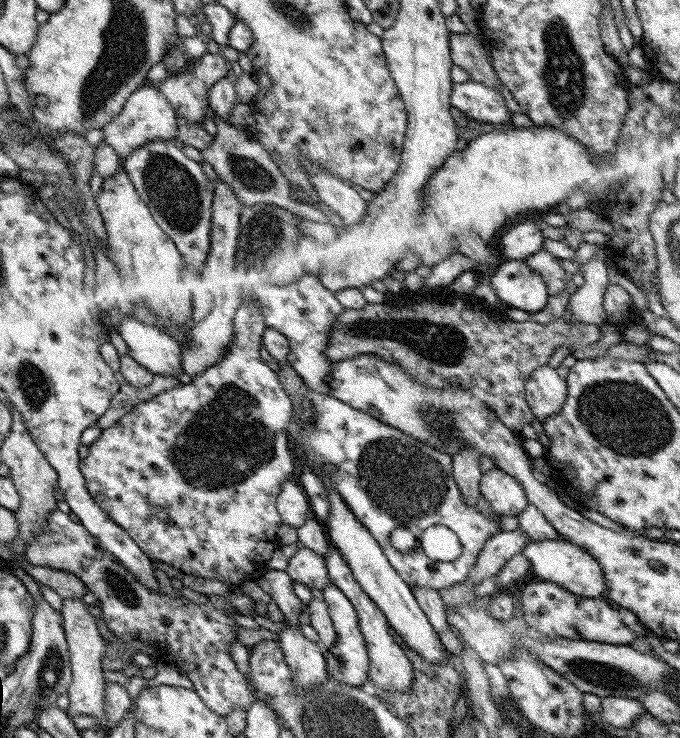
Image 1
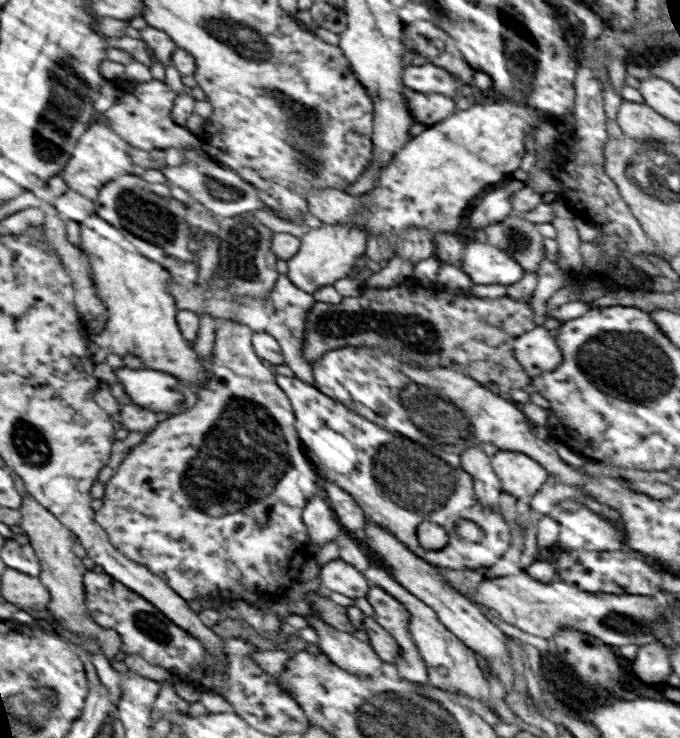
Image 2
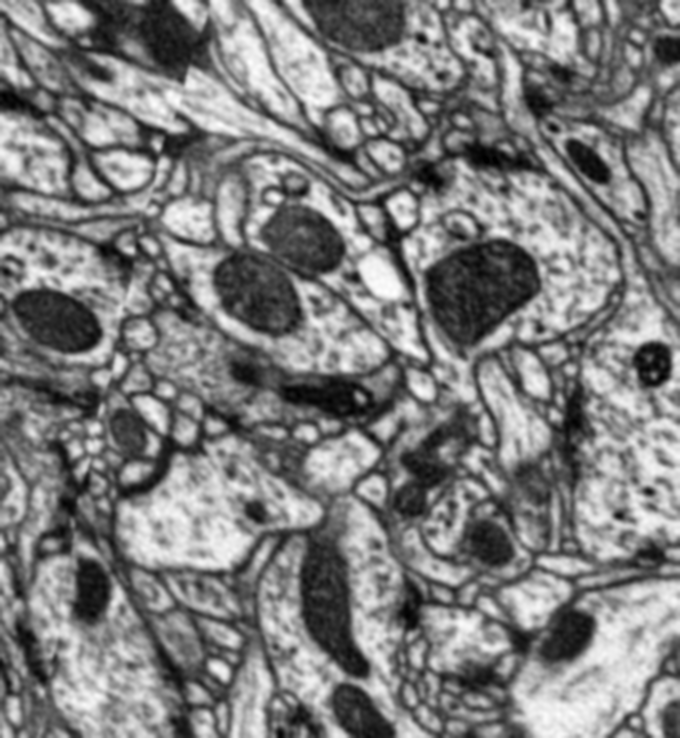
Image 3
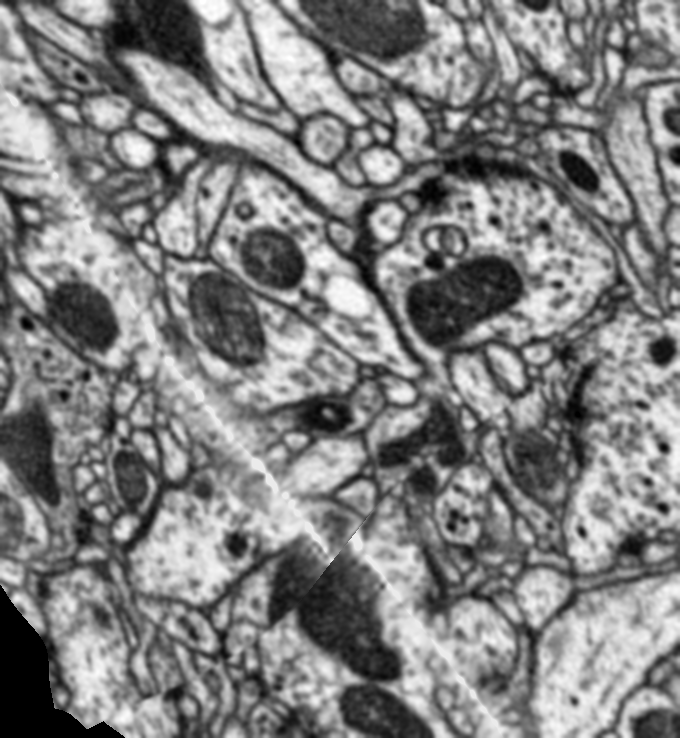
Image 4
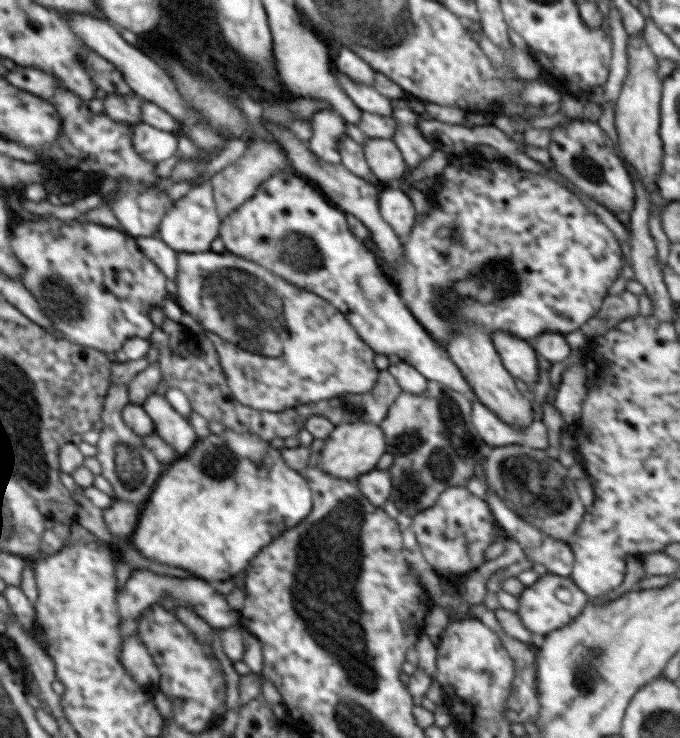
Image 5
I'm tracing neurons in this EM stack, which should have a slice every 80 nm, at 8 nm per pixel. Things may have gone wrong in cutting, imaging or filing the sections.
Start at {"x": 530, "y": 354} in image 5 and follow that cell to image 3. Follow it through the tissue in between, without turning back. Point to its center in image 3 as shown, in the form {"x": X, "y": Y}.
{"x": 534, "y": 377}

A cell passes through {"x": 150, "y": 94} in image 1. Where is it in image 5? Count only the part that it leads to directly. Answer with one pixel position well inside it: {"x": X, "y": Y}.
{"x": 554, "y": 602}

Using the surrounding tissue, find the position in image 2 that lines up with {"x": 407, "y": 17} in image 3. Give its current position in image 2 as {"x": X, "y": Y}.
{"x": 346, "y": 724}

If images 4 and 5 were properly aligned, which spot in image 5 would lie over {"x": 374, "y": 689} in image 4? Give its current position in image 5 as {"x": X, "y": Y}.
{"x": 357, "y": 700}

